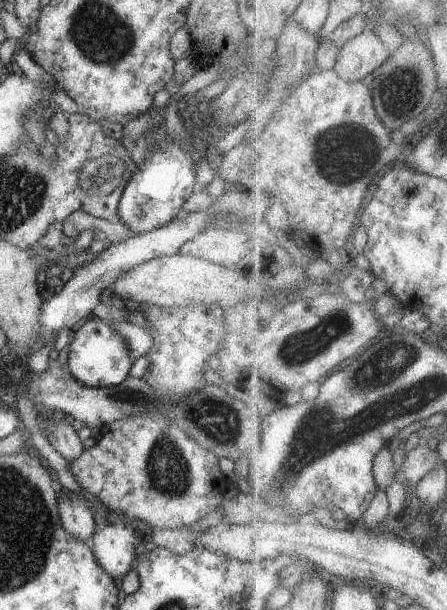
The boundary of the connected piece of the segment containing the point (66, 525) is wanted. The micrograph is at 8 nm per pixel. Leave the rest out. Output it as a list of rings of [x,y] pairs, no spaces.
[[[62,491],[59,495],[58,509],[64,531],[79,542],[85,542],[96,531],[97,523],[93,511],[81,495]]]

